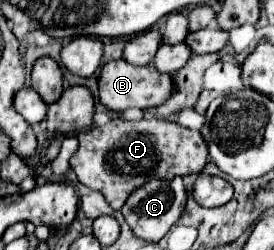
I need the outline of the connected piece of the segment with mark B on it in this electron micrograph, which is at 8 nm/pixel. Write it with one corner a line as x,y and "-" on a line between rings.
124,59
110,61
102,67
100,77
98,77
98,99
104,107
112,111
124,111
128,107
138,107
138,109
150,109
160,103
164,103
172,93
172,79
166,73
158,73
152,65
144,67
134,67
126,63

